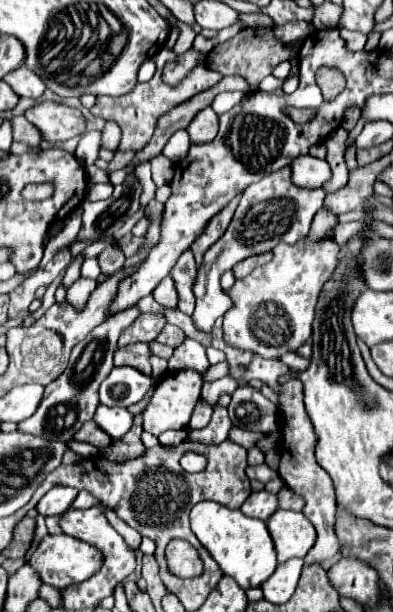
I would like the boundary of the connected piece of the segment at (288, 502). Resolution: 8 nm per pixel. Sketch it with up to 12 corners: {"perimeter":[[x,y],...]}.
{"perimeter":[[285,484],[277,492],[279,508],[303,510],[303,498]]}

